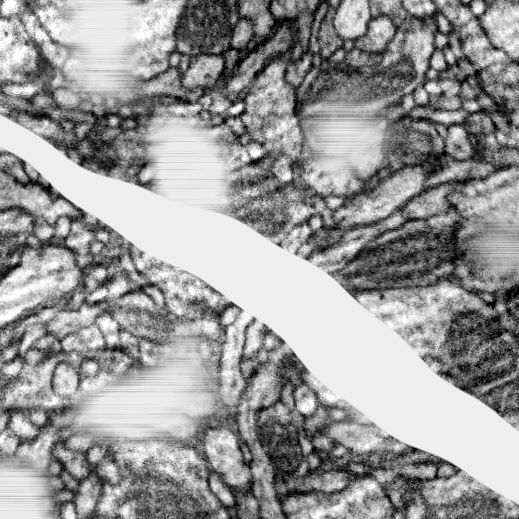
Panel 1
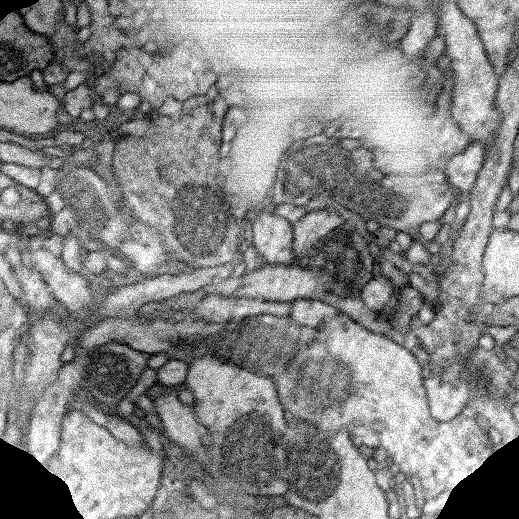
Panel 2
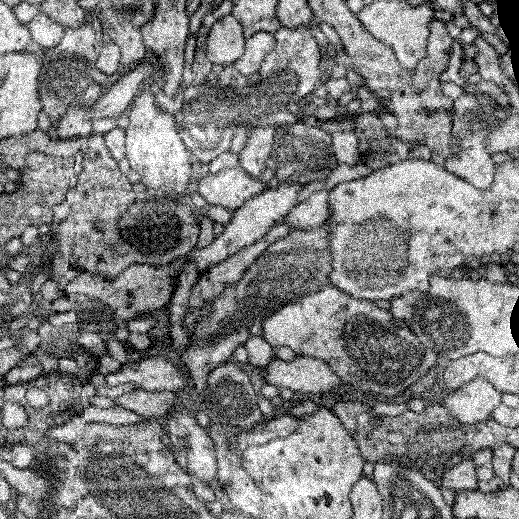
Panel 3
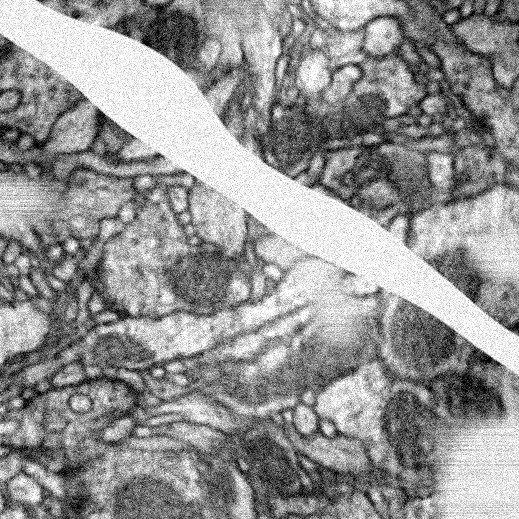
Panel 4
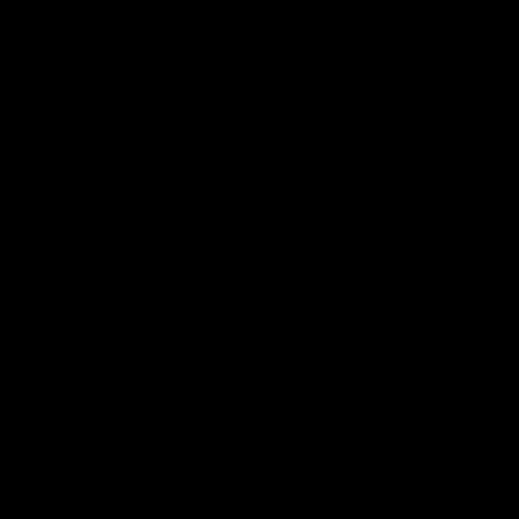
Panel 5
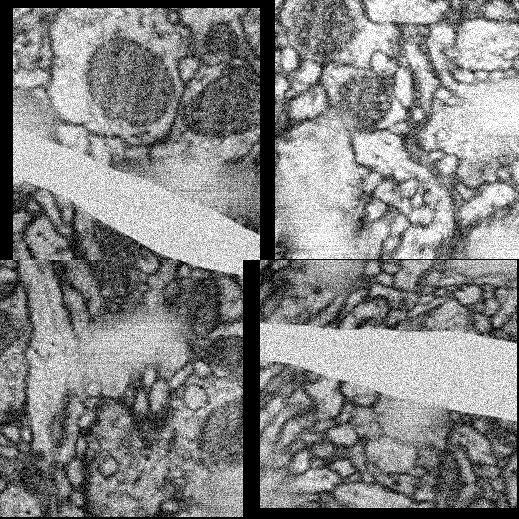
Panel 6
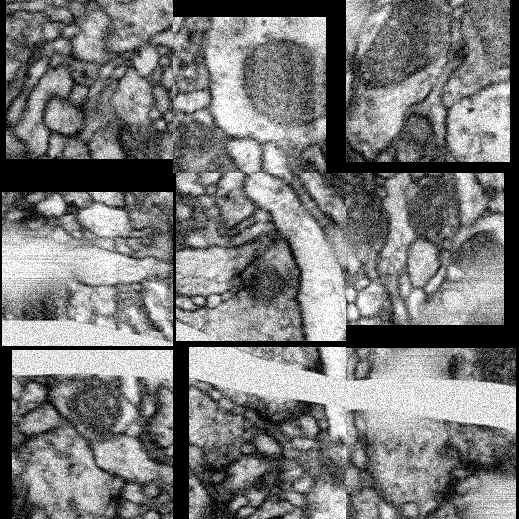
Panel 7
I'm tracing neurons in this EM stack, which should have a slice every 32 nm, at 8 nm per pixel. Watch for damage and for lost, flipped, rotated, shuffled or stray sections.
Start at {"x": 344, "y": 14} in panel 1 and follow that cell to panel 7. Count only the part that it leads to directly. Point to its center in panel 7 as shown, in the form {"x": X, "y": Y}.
{"x": 108, "y": 221}

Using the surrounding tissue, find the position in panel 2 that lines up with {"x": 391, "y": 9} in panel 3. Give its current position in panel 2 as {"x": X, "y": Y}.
{"x": 516, "y": 250}

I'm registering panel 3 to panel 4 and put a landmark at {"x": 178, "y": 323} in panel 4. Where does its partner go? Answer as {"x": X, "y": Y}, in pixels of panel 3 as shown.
{"x": 138, "y": 276}

